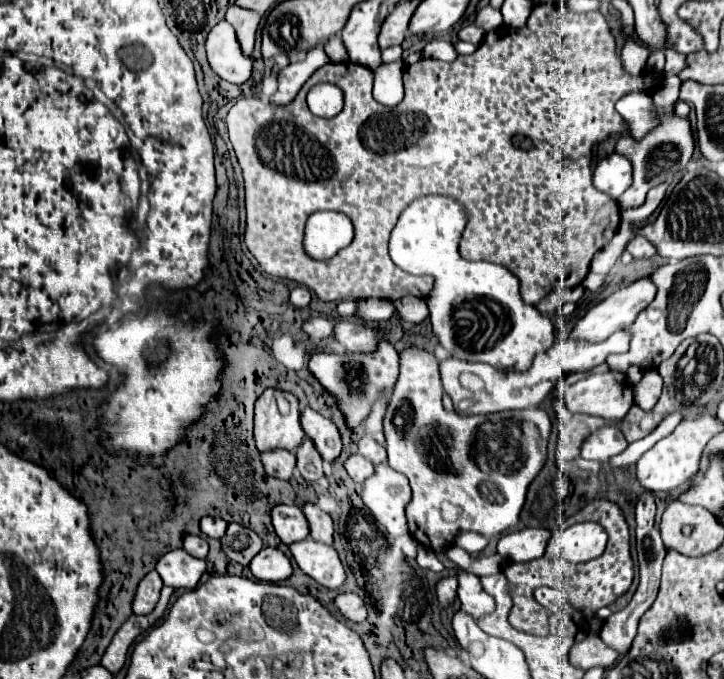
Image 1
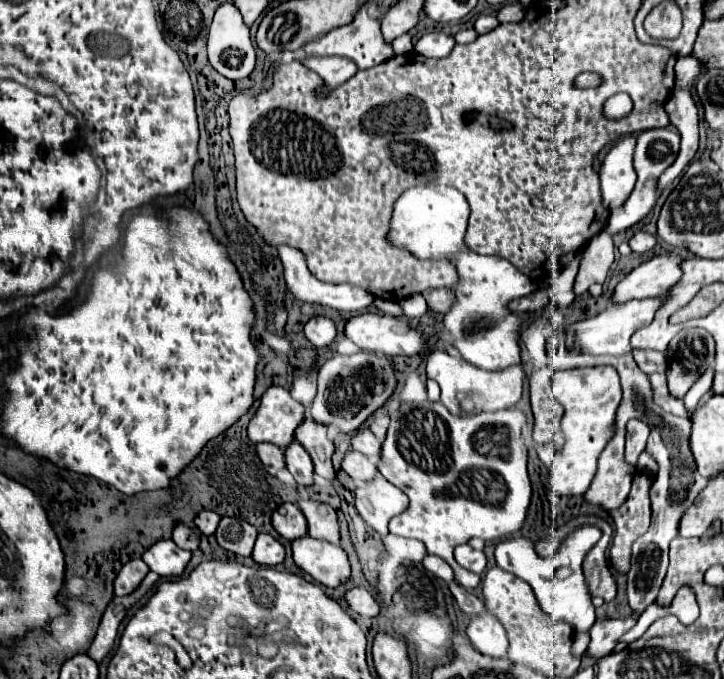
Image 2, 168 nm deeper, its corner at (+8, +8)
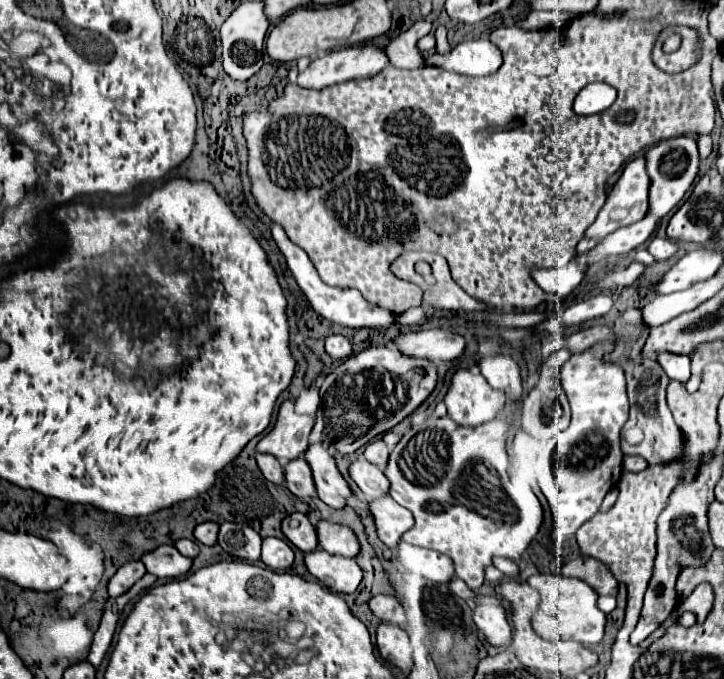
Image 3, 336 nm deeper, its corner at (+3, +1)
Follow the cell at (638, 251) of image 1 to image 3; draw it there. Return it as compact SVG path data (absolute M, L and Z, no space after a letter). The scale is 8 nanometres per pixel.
M654 237L648 245L648 251L656 257L656 259L670 259L672 255L678 253L678 243L672 241L672 239L660 239L660 237Z

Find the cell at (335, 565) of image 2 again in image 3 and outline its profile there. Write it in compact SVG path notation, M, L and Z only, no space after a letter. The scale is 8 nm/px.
M322 549L306 553L306 567L324 587L336 593L354 593L362 581L362 569L354 559L326 555Z

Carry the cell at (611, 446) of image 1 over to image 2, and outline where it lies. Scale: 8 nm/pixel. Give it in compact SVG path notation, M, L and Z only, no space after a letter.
M595 366L595 368L575 368L575 370L557 370L553 374L553 394L565 408L563 416L563 434L565 444L557 452L555 466L549 468L549 486L553 494L585 494L589 488L589 480L575 482L575 472L589 474L589 470L595 470L597 458L601 450L607 446L607 442L615 434L615 414L621 402L621 384L619 374L613 366Z

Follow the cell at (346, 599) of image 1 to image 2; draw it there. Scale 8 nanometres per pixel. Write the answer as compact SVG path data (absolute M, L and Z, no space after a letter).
M351 588L345 592L345 600L353 612L359 616L377 616L379 614L379 604L375 598L365 590L365 588Z

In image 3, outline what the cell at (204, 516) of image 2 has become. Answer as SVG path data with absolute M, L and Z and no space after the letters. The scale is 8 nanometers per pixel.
M202 523L194 529L194 539L204 543L204 545L214 545L218 535L218 525L216 523Z

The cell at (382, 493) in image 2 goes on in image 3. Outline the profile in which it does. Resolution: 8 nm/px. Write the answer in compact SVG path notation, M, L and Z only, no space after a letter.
M390 495L382 499L374 499L370 503L370 513L374 515L378 537L396 551L400 537L414 527L414 517L408 509L398 505Z

